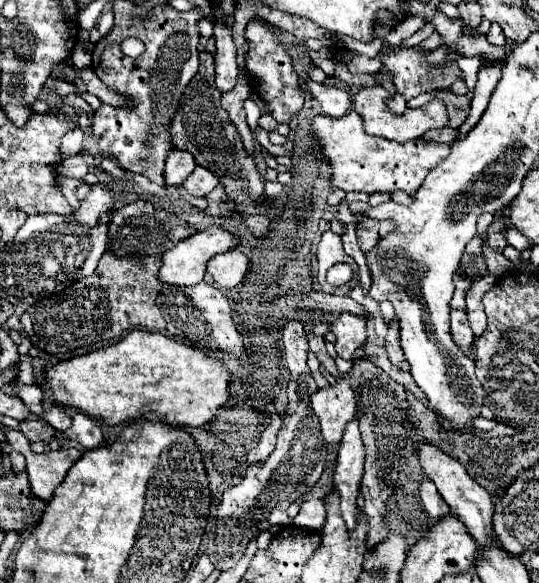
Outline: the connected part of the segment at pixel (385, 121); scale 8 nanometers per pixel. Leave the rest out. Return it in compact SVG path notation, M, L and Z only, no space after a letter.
M376 85L376 87L366 87L366 89L360 89L354 97L352 97L352 103L354 103L354 111L362 117L362 123L364 123L364 131L370 133L370 135L376 135L376 137L384 137L384 139L392 139L392 141L398 141L398 143L404 143L404 141L414 141L418 139L422 133L426 133L428 129L442 129L446 127L448 123L448 115L446 115L446 107L440 99L434 99L430 103L426 103L426 107L418 107L418 109L406 109L406 113L402 117L394 117L388 107L386 107L386 97L388 93Z

